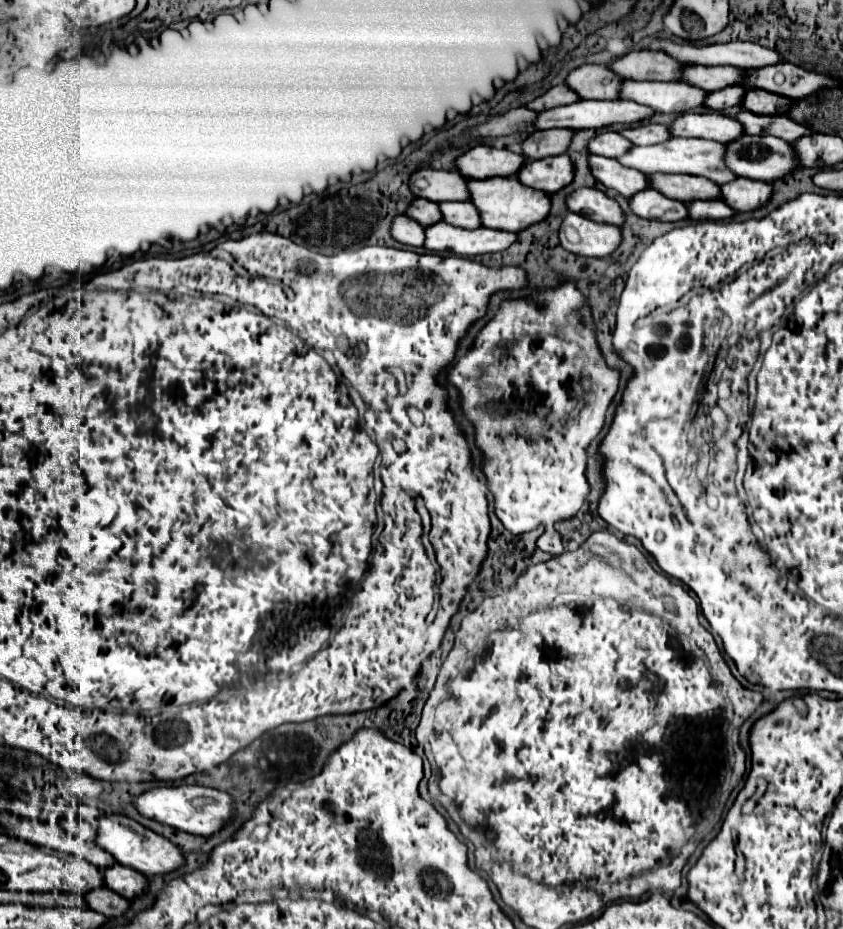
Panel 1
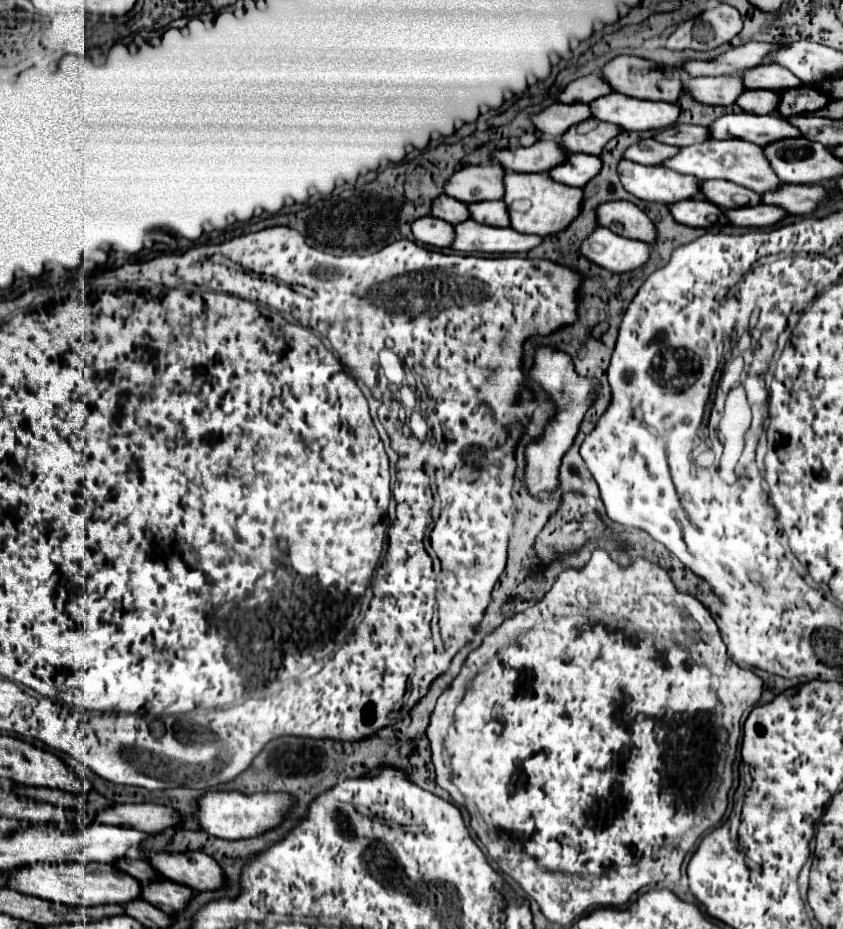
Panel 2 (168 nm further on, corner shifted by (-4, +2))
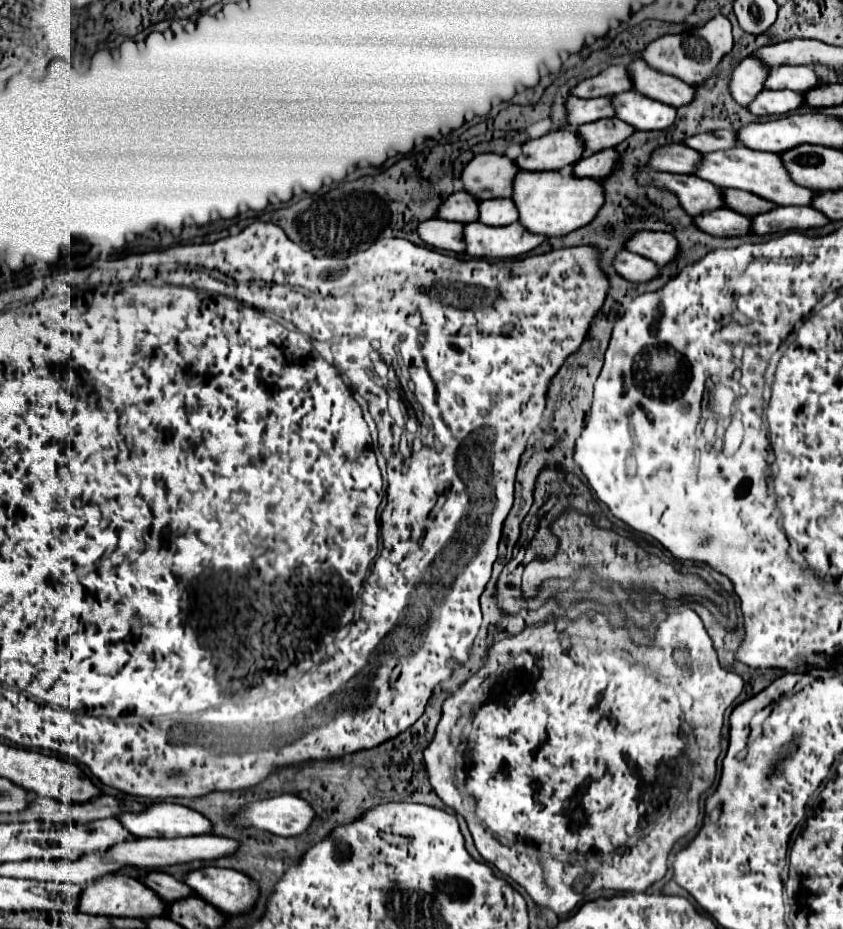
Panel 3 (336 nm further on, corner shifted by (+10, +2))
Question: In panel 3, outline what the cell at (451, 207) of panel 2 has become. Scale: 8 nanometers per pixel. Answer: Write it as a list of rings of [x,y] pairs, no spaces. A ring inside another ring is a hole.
[[[465,190],[463,192],[453,192],[449,196],[449,200],[443,202],[443,206],[439,210],[439,218],[461,222],[461,224],[477,222],[477,218],[479,218],[479,200]]]

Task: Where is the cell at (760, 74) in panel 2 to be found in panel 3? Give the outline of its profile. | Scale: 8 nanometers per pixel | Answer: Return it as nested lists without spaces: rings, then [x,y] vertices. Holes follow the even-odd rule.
[[[779,66],[779,68],[771,68],[771,74],[767,78],[767,88],[769,90],[795,90],[795,92],[809,92],[817,86],[821,86],[823,82],[815,76],[811,66]]]

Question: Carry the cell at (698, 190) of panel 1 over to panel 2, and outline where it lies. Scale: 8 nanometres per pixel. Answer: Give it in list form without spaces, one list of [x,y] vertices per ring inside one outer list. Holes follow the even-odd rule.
[[[703,180],[699,182],[699,192],[705,200],[715,202],[717,206],[757,206],[759,194],[737,186],[729,180]]]

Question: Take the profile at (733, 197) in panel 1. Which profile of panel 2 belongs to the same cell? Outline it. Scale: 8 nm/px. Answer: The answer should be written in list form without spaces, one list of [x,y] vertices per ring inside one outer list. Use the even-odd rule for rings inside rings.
[[[779,184],[775,190],[767,190],[761,194],[761,204],[781,206],[789,214],[811,214],[819,200],[823,200],[827,192],[815,184]]]

